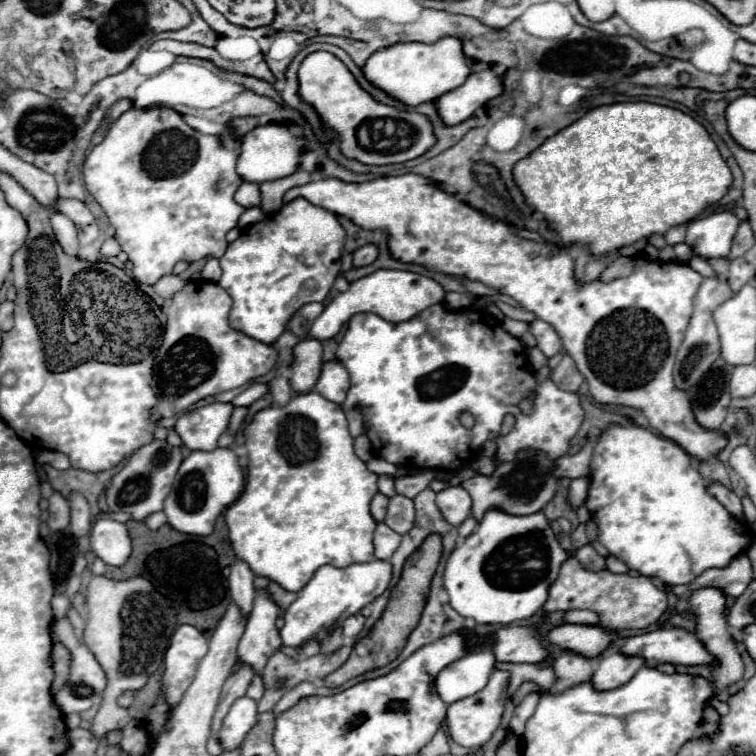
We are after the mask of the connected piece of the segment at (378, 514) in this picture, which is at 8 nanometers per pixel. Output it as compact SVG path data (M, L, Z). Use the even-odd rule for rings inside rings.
M377 493L373 497L373 501L371 501L371 515L375 517L375 521L383 521L385 519L387 503L389 503L389 497L383 497L383 493Z

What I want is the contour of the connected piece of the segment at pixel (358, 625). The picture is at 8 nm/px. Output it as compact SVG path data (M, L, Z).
M351 615L351 617L347 617L347 621L343 623L343 633L345 633L347 637L355 637L355 635L359 635L359 631L363 629L363 625L365 625L365 617L363 617L363 615Z

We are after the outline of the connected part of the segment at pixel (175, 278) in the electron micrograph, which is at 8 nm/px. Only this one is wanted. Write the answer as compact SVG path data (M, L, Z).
M165 275L165 277L161 277L161 279L153 285L153 289L155 289L163 299L169 299L169 297L173 297L183 285L185 285L185 281L183 281L179 275Z

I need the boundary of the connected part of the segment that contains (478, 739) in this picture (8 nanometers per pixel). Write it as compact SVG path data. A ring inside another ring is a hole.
M495 671L485 689L449 705L449 709L447 709L447 733L451 735L451 739L455 743L471 749L471 747L481 747L491 739L495 729L501 725L501 715L503 715L503 707L505 707L505 699L507 699L507 685L509 685L509 673Z

